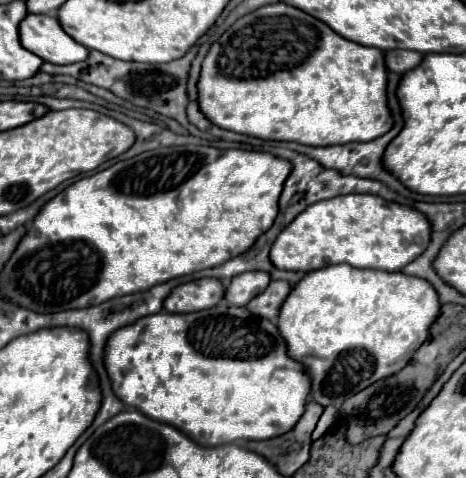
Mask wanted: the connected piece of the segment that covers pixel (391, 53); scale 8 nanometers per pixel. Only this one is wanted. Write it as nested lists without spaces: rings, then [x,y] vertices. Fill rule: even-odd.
[[[388,50],[386,52],[386,66],[390,72],[404,74],[412,68],[416,68],[422,62],[424,54],[414,52],[414,50]]]

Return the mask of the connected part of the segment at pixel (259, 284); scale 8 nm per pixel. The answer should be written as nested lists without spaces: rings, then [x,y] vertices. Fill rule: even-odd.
[[[262,270],[244,272],[244,274],[238,274],[232,278],[232,282],[226,288],[224,298],[234,306],[244,306],[244,304],[248,304],[248,300],[258,296],[258,292],[266,290],[268,284],[270,284],[268,272],[262,272]]]

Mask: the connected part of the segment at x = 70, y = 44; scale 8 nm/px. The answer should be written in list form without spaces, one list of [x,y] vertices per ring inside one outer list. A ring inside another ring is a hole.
[[[28,14],[22,20],[20,42],[26,50],[52,64],[82,62],[88,56],[88,48],[72,40],[62,30],[58,18],[46,14]]]

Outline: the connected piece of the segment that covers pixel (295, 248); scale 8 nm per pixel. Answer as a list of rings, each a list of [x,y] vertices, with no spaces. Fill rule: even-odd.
[[[346,194],[312,204],[298,214],[276,238],[270,260],[276,268],[318,270],[328,264],[350,264],[396,272],[418,258],[430,242],[430,222],[416,208],[388,202],[374,194]]]

